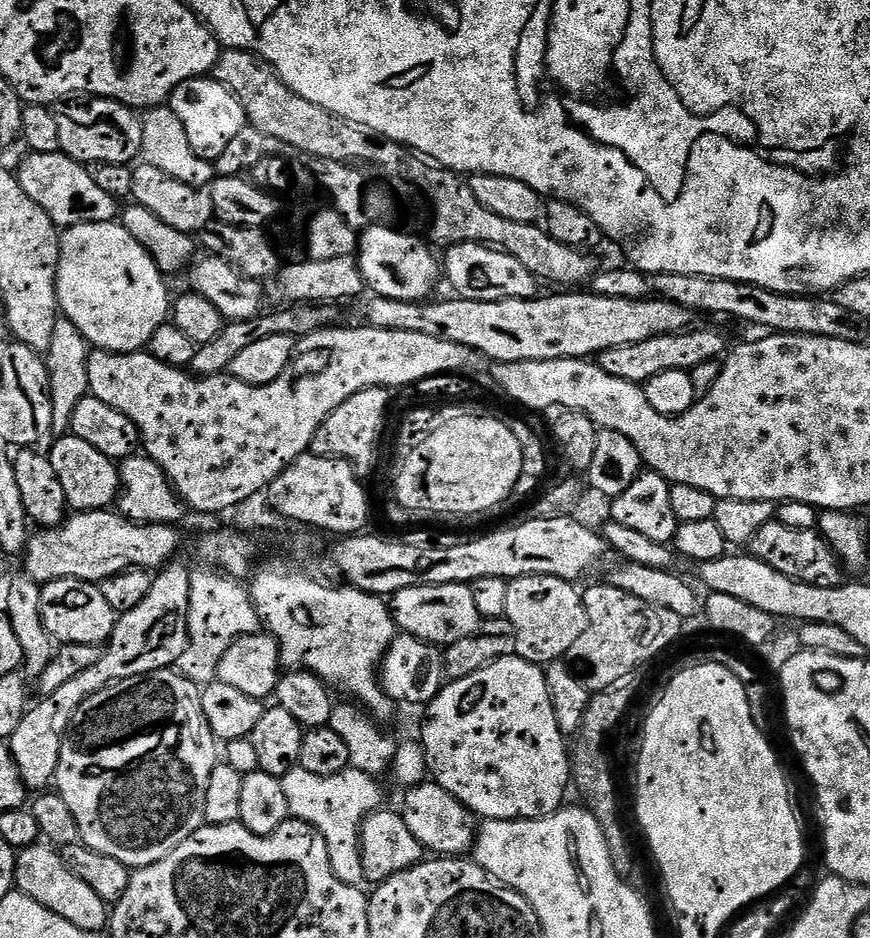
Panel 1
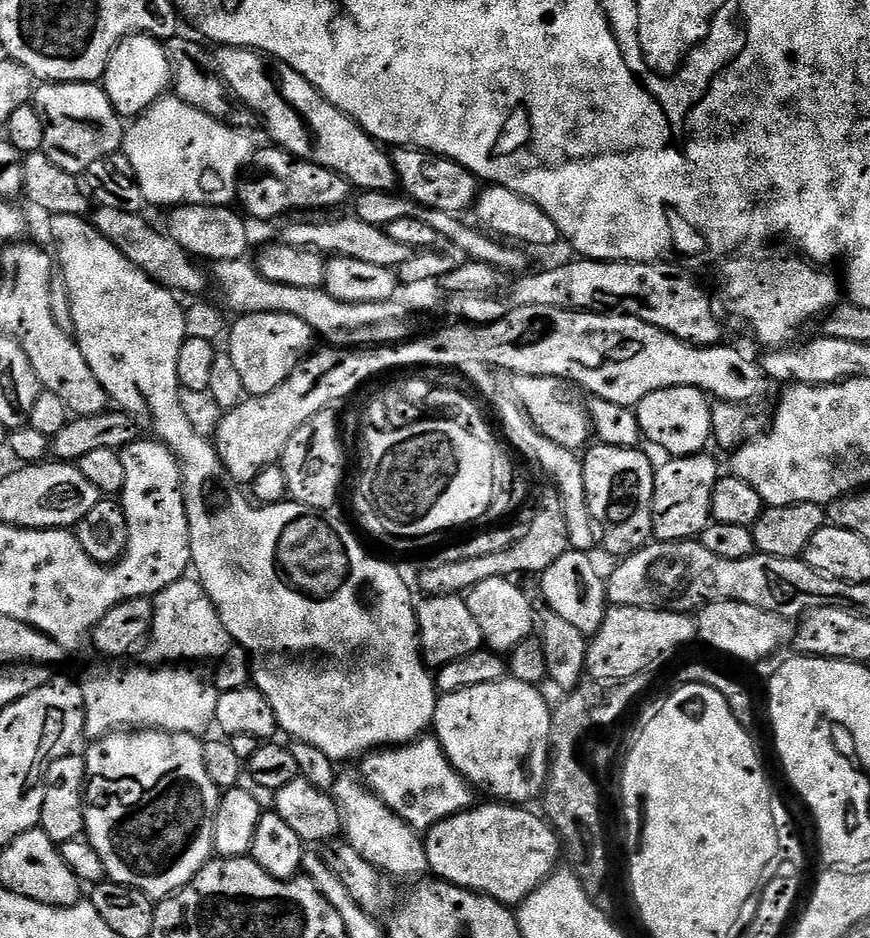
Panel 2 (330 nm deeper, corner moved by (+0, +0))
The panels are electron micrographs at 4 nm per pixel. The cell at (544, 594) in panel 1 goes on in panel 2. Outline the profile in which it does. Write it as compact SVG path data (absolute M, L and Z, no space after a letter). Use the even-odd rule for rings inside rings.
M570 550L562 554L562 558L554 562L554 566L541 572L538 577L540 592L544 595L543 603L546 607L554 610L558 618L566 618L570 626L586 634L595 634L600 629L604 621L604 613L610 607L605 577L602 572L600 576L599 570L592 565L592 558L587 552Z

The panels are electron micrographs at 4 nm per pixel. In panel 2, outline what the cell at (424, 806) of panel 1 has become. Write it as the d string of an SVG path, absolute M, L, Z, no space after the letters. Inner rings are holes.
M507 802L488 803L492 804L477 803L465 812L454 814L428 829L423 837L428 872L435 879L444 880L459 888L469 888L472 892L480 892L505 906L519 906L543 880L555 873L552 871L560 860L560 852L562 856L560 838L547 819L540 814L535 816L531 807Z

